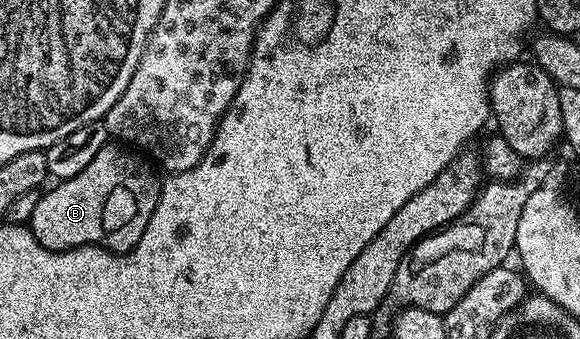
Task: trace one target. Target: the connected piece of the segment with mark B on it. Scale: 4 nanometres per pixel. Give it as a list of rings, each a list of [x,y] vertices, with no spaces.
[[[106,144],[83,172],[73,178],[58,181],[54,190],[46,189],[38,197],[27,225],[35,240],[43,244],[43,248],[60,252],[80,246],[102,246],[105,250],[112,250],[114,254],[128,254],[137,247],[155,212],[157,201],[161,198],[161,182],[149,171],[150,163],[144,157],[138,156],[132,149],[113,145],[117,144]]]

